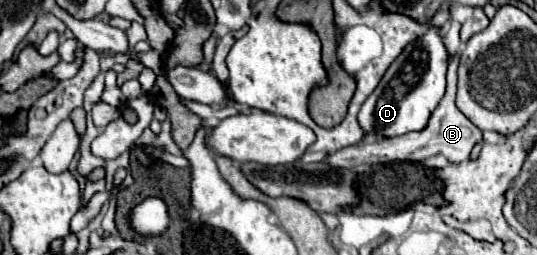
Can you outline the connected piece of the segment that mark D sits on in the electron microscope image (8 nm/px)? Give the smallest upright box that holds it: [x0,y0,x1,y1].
[358,26,448,138]

